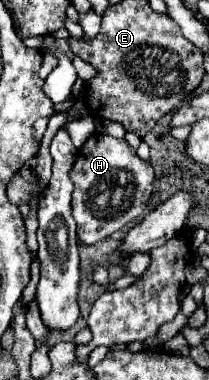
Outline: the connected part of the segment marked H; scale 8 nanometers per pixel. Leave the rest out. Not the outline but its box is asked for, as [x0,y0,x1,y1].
[70,133,154,245]

